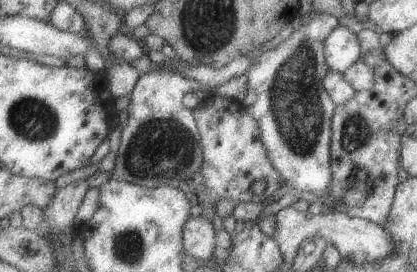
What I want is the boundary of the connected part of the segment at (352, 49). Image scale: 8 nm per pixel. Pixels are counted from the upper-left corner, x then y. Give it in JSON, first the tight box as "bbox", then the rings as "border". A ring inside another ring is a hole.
{"bbox":[326,26,363,73],"border":[[[346,26],[334,28],[326,41],[326,61],[329,69],[346,73],[363,56],[359,36]]]}

